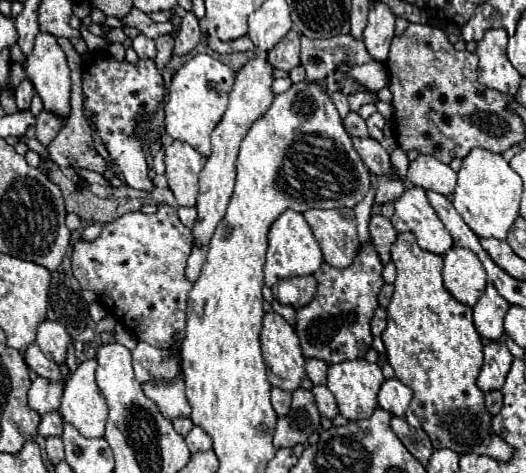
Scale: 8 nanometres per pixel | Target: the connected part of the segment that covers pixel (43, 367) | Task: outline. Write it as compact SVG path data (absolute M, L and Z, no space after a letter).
M35 343L29 345L29 349L23 353L23 357L25 357L27 365L29 365L39 377L45 377L45 379L51 379L51 381L57 381L57 383L63 381L63 375L61 375L59 365L53 363L53 361L49 361Z

